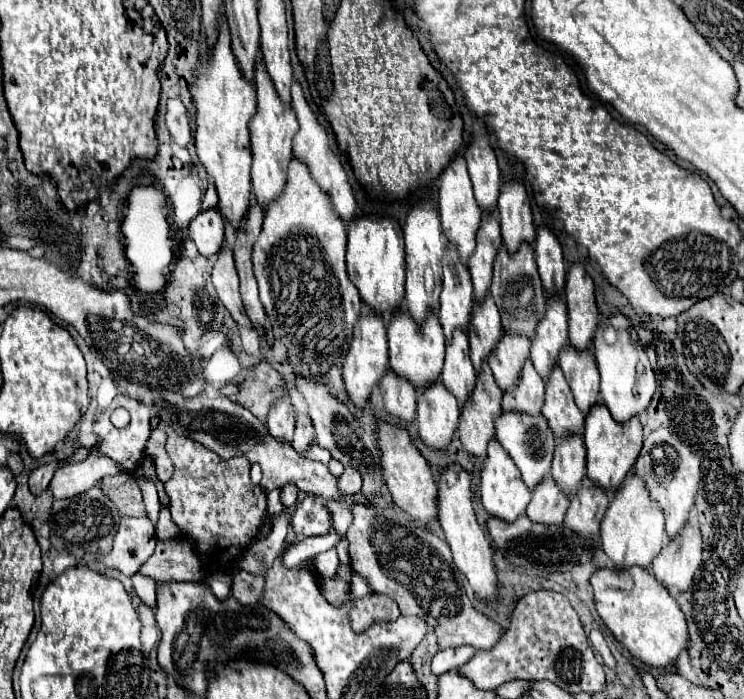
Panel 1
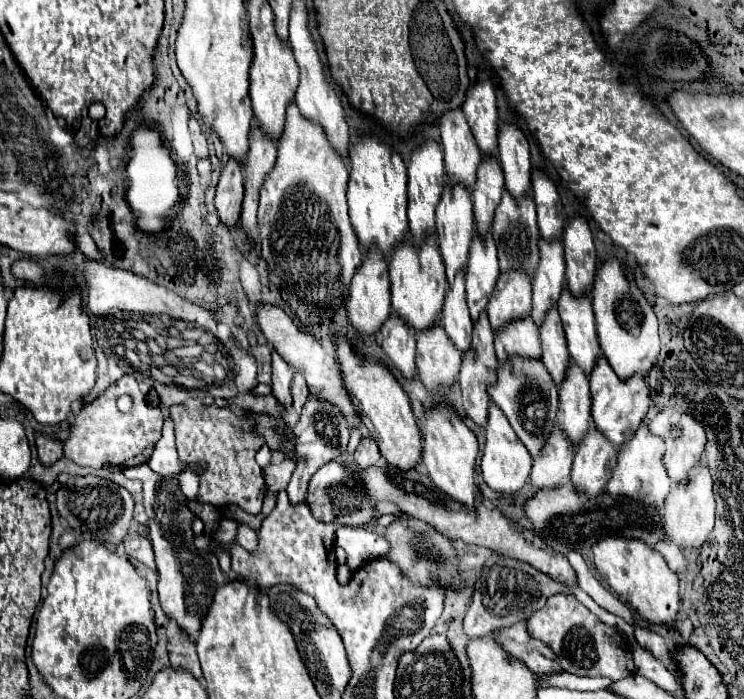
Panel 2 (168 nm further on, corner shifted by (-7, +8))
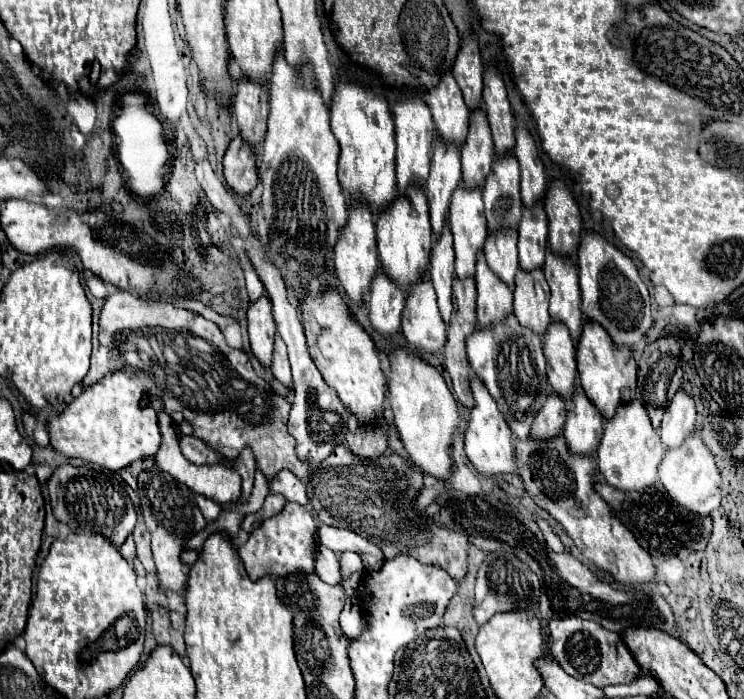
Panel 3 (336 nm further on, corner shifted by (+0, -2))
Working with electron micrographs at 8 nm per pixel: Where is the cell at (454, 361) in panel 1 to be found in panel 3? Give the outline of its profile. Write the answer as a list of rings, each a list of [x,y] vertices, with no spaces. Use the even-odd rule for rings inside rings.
[[[450,230],[442,234],[442,240],[434,242],[434,252],[430,256],[430,282],[434,284],[438,296],[440,316],[446,326],[450,326],[452,316],[452,282],[454,282],[454,248],[450,240]]]

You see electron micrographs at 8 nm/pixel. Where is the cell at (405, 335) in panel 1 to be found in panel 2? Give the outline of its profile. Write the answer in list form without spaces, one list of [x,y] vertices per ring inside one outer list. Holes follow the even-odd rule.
[[[409,236],[397,250],[391,254],[389,262],[389,278],[391,278],[391,306],[393,310],[413,328],[413,330],[425,330],[429,328],[441,314],[443,298],[447,290],[447,276],[445,276],[445,264],[439,254],[437,242],[425,242],[421,250],[413,250],[413,242],[409,242]]]

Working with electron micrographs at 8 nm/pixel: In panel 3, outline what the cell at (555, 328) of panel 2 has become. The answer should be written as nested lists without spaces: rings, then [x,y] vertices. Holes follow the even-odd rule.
[[[518,272],[516,290],[514,290],[514,314],[518,322],[532,330],[540,340],[544,340],[550,328],[548,316],[550,288],[544,280],[544,274],[538,272]]]

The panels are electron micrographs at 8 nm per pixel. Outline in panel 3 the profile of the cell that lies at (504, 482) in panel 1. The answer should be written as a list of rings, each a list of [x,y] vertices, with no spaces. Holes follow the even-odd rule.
[[[472,374],[472,394],[474,394],[474,408],[470,410],[470,424],[464,434],[464,450],[468,460],[474,464],[474,468],[492,478],[492,476],[504,476],[504,474],[516,474],[516,456],[514,456],[514,440],[512,432],[498,412],[494,398],[486,392],[484,384]]]

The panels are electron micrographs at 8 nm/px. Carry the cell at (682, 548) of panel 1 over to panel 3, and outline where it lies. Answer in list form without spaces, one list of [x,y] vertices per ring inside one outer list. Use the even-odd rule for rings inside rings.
[[[696,434],[690,436],[690,440],[682,444],[682,448],[666,452],[658,476],[672,502],[684,508],[690,516],[696,518],[708,516],[720,504],[720,472],[714,464],[712,452],[704,446],[704,442]]]

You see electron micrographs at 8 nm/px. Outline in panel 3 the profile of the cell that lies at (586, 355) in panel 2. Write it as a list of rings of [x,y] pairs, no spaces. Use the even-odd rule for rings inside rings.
[[[550,250],[546,254],[544,274],[550,286],[550,318],[568,328],[574,346],[582,336],[582,312],[580,312],[580,284],[576,264],[562,264],[562,260],[554,260]]]

